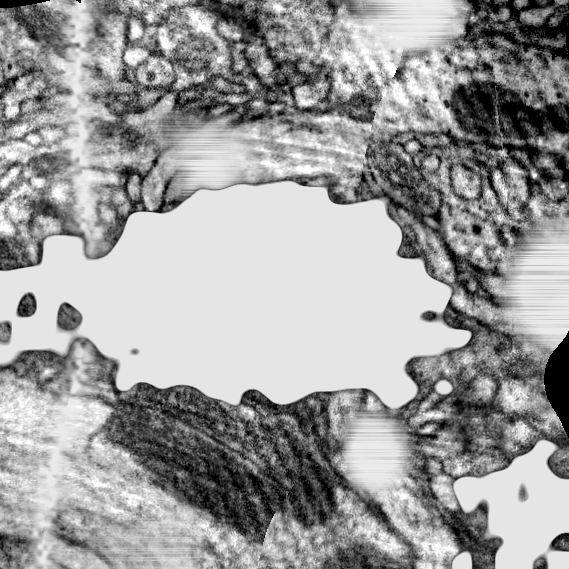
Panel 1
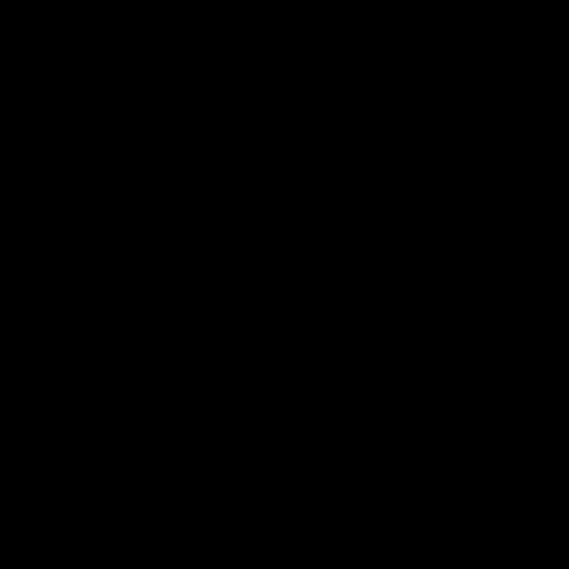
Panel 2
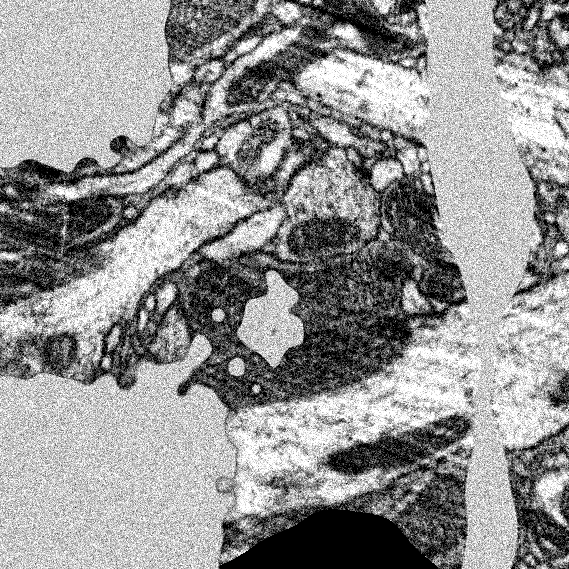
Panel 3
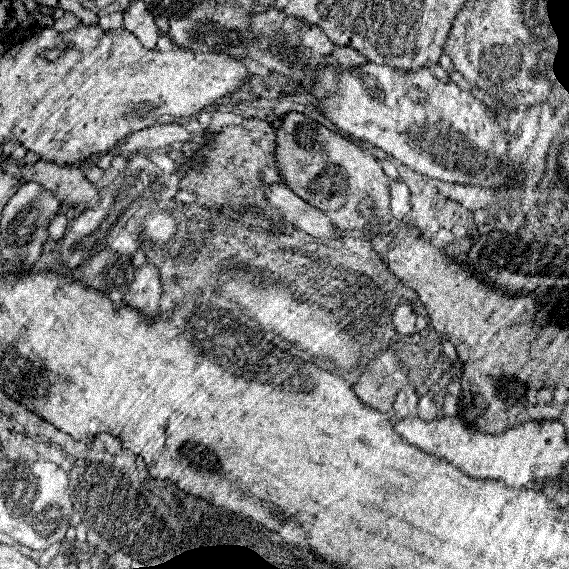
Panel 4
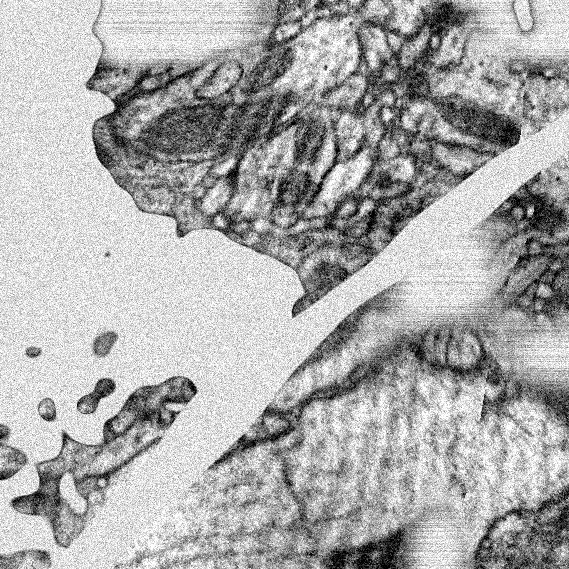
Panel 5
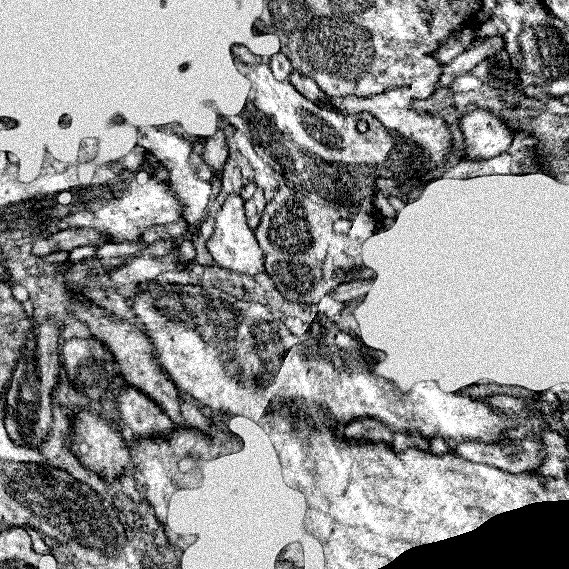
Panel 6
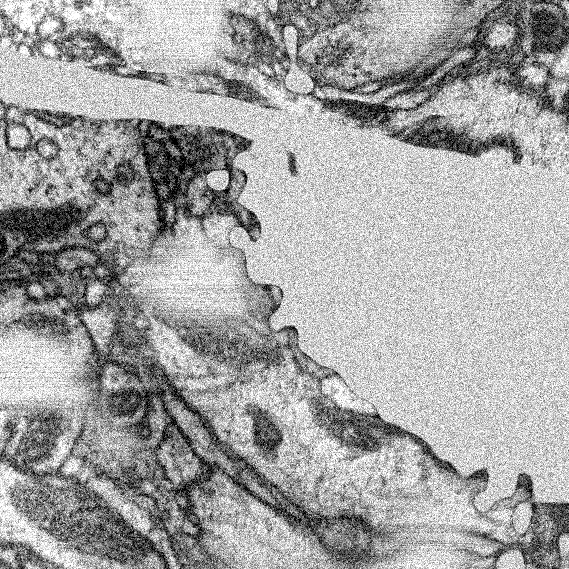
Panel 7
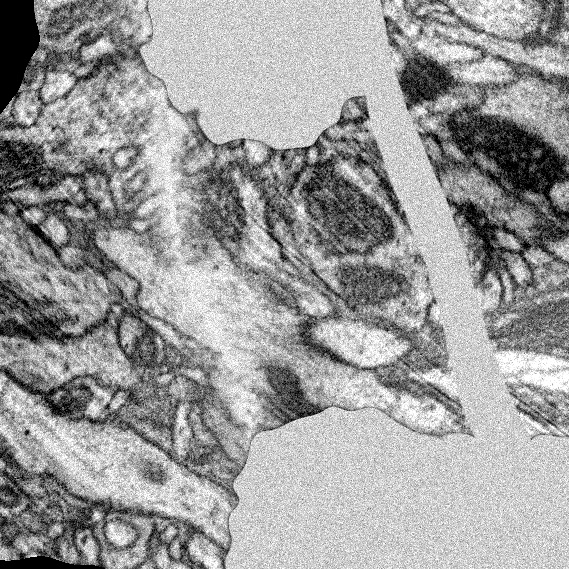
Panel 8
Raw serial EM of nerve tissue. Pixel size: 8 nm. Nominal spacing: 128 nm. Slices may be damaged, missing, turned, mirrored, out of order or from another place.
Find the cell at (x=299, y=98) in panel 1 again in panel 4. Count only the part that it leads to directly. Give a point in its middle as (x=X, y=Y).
(x=271, y=21)

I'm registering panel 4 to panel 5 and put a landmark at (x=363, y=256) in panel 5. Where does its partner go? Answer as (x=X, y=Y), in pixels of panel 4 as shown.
(x=229, y=249)

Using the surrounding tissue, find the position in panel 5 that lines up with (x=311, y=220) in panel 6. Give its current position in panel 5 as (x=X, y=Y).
(x=286, y=150)

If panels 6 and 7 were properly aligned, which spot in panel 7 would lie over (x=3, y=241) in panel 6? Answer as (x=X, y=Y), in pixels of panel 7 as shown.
(x=45, y=245)

